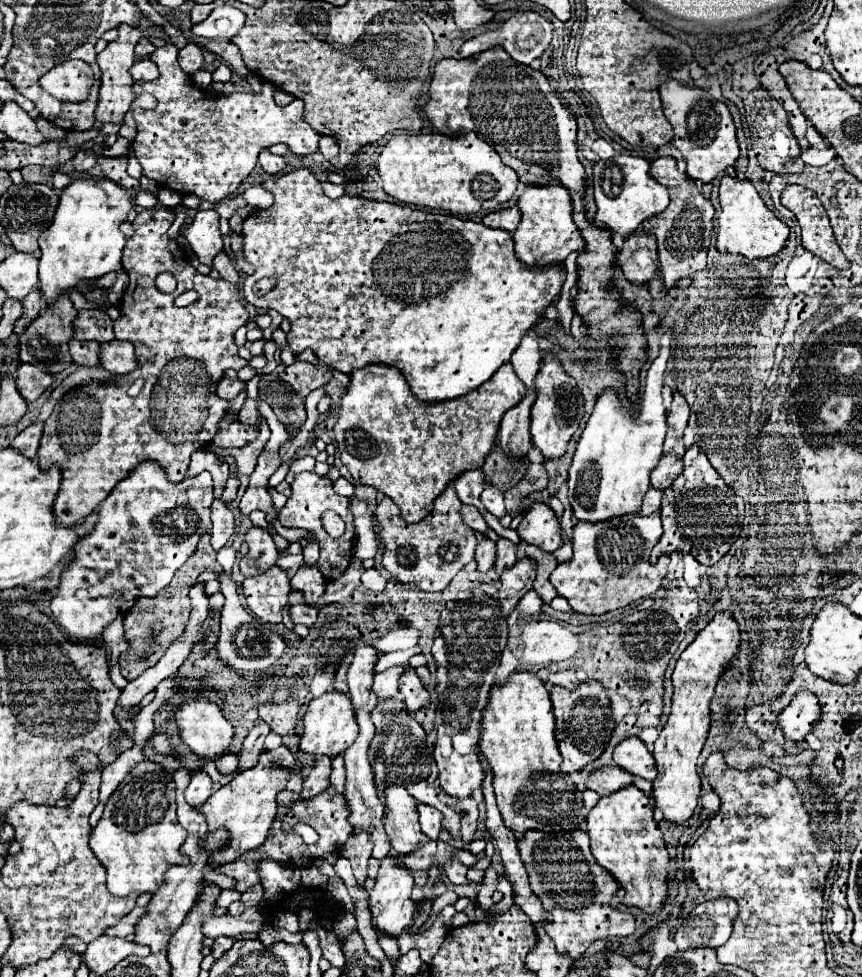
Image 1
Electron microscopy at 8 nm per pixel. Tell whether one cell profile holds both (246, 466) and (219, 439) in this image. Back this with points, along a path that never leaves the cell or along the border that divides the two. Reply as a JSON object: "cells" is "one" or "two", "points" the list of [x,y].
{"cells":"two","points":[[212,443],[221,448],[244,447],[245,445],[248,445],[250,442],[255,441],[255,439],[257,439],[257,437],[259,436],[258,426]]}

